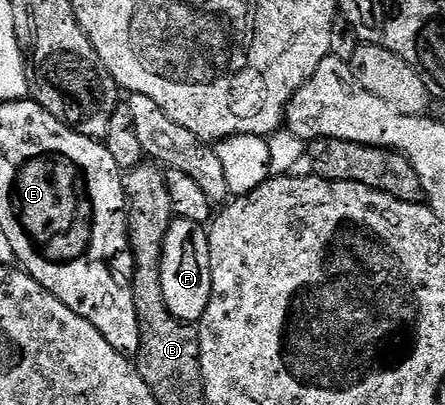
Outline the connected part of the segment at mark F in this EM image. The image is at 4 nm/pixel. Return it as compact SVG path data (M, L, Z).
M173 220L164 240L164 254L162 255L162 295L166 299L166 307L170 307L170 315L174 315L179 321L198 323L204 317L206 307L210 303L211 294L208 229L204 225L199 225L193 221Z

